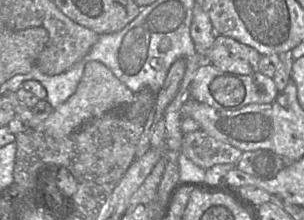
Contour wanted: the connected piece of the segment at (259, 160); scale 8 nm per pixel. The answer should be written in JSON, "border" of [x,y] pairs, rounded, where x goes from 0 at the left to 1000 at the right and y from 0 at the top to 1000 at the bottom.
{"border":[[[872,677],[799,691],[770,764],[862,818],[905,805],[944,732],[921,705]]]}

